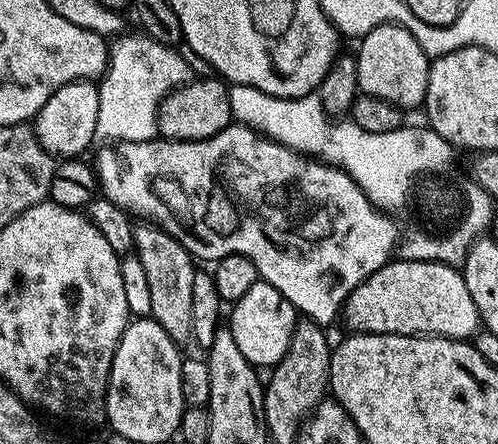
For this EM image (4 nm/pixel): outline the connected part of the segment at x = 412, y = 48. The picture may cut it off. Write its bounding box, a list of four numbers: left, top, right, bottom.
[355,23,431,109]

